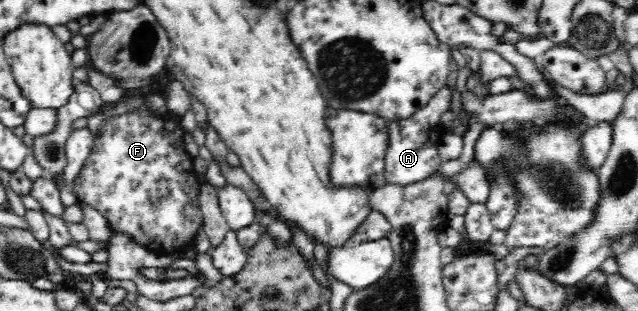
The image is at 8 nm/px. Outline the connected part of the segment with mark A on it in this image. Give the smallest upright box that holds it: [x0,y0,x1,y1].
[384,85,452,186]

